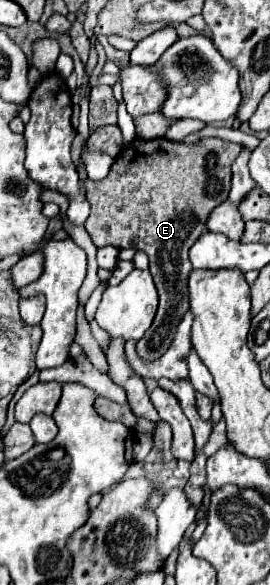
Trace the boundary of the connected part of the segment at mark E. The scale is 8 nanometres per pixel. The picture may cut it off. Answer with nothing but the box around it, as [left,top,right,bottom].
[85,139,241,361]

